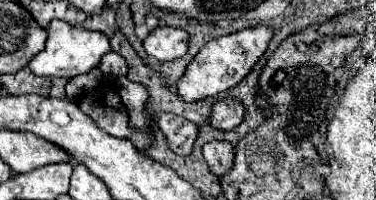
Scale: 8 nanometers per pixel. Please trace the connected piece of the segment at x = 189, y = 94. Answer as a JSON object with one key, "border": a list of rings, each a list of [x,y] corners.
{"border":[[[257,25],[257,27],[241,29],[241,31],[225,35],[225,37],[211,39],[193,57],[193,61],[187,65],[185,73],[177,79],[177,85],[175,85],[177,95],[181,99],[193,103],[193,101],[207,99],[207,97],[213,97],[217,93],[223,93],[229,87],[237,85],[245,75],[249,75],[249,71],[253,69],[253,65],[267,51],[267,45],[269,45],[271,37],[273,37],[273,27],[271,25]]]}

